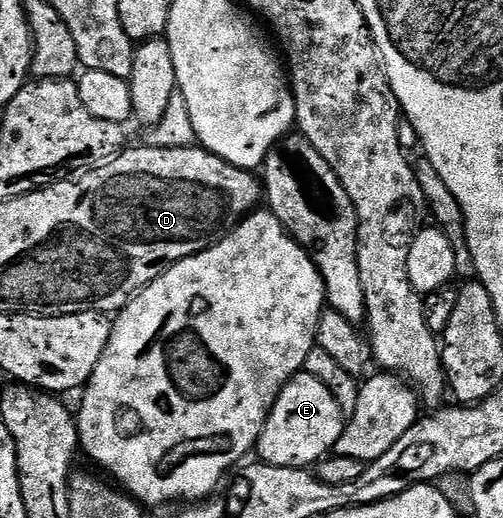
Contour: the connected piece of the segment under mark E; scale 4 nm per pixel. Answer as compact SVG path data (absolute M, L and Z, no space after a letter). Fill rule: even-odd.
M303 371L280 391L262 428L256 453L268 465L305 469L321 461L333 450L343 428L344 414L336 399L332 399L332 391L328 391L320 379L312 379L312 375Z

